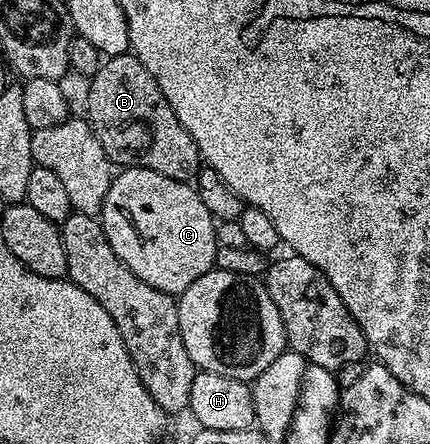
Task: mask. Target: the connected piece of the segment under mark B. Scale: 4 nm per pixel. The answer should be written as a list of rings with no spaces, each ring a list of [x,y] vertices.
[[[128,51],[116,57],[106,58],[90,78],[91,86],[87,89],[86,120],[91,130],[97,135],[101,147],[105,147],[105,155],[115,167],[145,167],[149,171],[157,171],[157,175],[165,175],[169,179],[190,182],[201,168],[201,158],[197,143],[193,143],[193,135],[181,127],[181,119],[169,107],[169,99],[157,87],[157,79],[145,71],[145,63]]]

